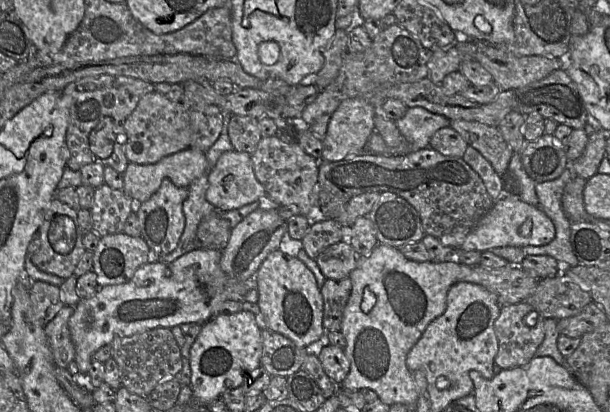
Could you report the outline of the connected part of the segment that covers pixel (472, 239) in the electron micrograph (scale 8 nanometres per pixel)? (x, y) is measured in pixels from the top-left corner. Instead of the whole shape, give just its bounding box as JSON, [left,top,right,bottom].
[460,193,554,252]

